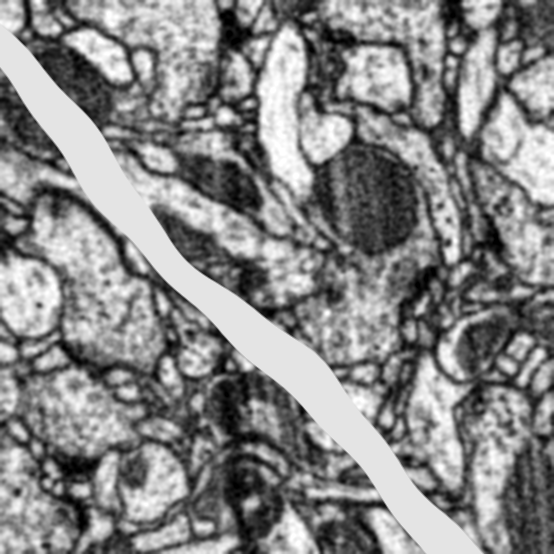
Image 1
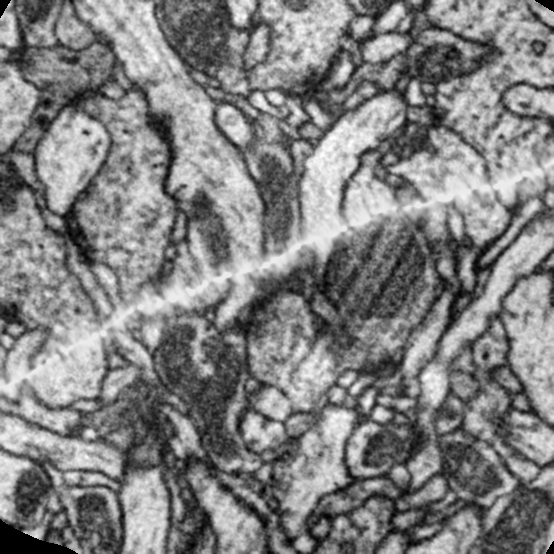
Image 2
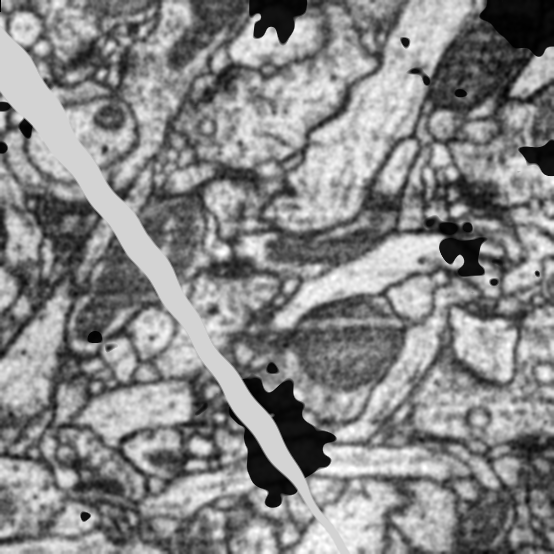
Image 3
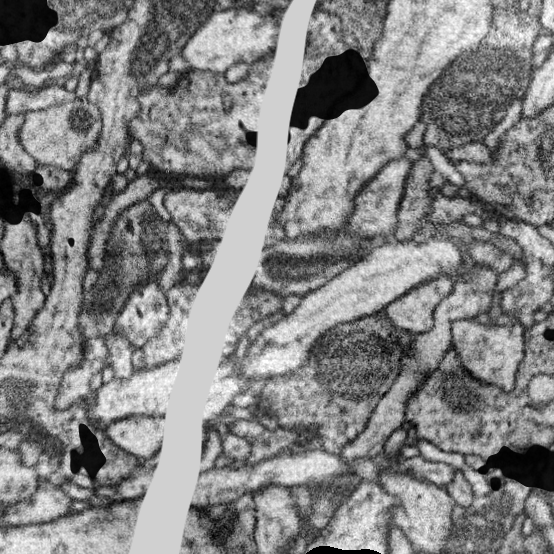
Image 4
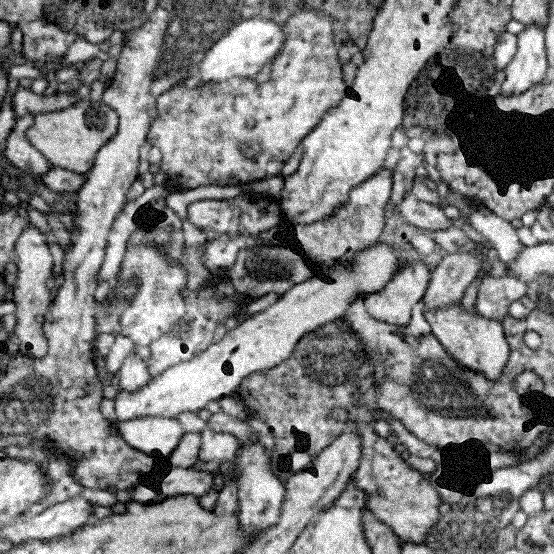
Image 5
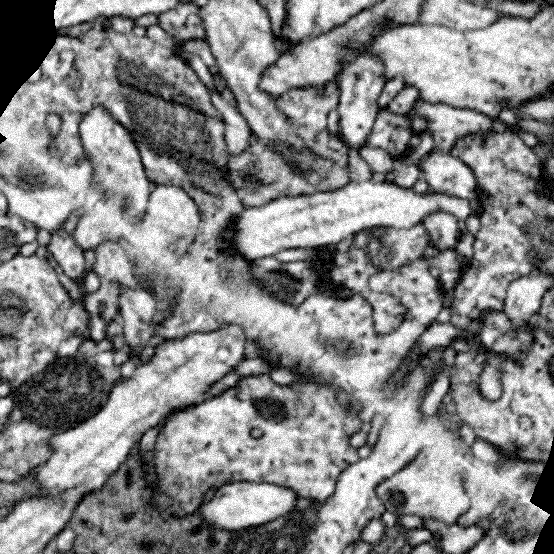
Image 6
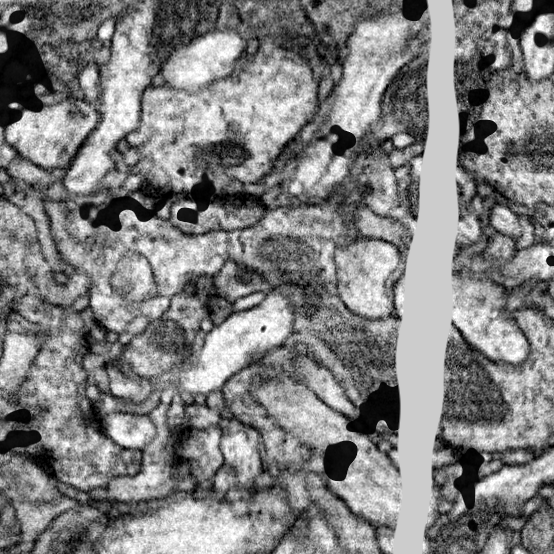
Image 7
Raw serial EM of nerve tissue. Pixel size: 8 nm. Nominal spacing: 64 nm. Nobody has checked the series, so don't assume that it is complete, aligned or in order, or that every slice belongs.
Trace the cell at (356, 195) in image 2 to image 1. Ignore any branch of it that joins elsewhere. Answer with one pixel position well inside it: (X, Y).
(323, 134)

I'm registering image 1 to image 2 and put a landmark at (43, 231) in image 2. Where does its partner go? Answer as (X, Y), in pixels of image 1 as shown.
(54, 378)

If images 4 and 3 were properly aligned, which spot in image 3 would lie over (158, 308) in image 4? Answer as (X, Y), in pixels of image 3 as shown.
(165, 318)

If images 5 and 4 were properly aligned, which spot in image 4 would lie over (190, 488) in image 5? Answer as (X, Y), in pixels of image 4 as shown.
(208, 492)

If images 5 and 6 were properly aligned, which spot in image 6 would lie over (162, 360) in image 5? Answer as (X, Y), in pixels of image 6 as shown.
(407, 236)

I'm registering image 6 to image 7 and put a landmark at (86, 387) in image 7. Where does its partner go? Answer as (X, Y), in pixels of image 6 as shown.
(479, 234)

